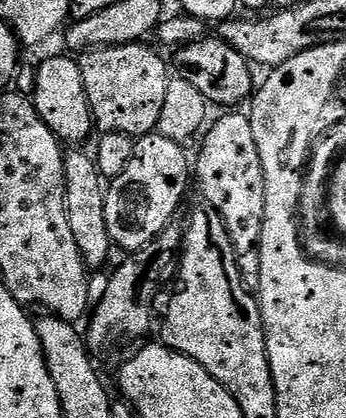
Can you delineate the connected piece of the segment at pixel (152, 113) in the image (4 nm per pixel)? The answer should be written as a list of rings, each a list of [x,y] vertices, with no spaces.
[[[147,43],[110,45],[84,52],[78,58],[81,79],[85,79],[85,95],[89,95],[91,120],[100,134],[124,133],[138,139],[158,130],[165,91],[169,91],[173,77],[167,74],[160,50],[155,49],[150,49]]]

